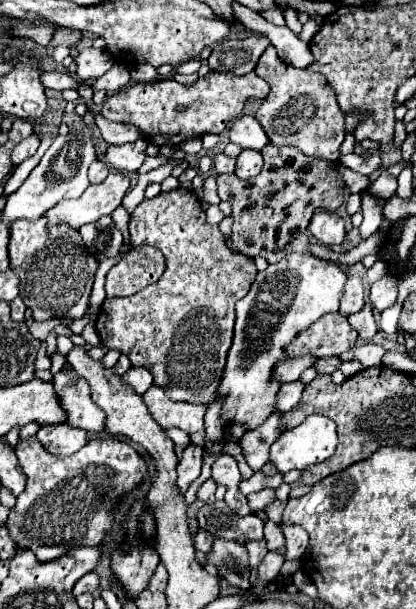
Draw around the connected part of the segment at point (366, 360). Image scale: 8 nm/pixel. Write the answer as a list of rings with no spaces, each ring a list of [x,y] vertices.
[[[367,344],[355,347],[342,353],[339,358],[343,362],[351,359],[357,359],[361,362],[363,369],[381,365],[382,357],[386,351],[379,345]]]

